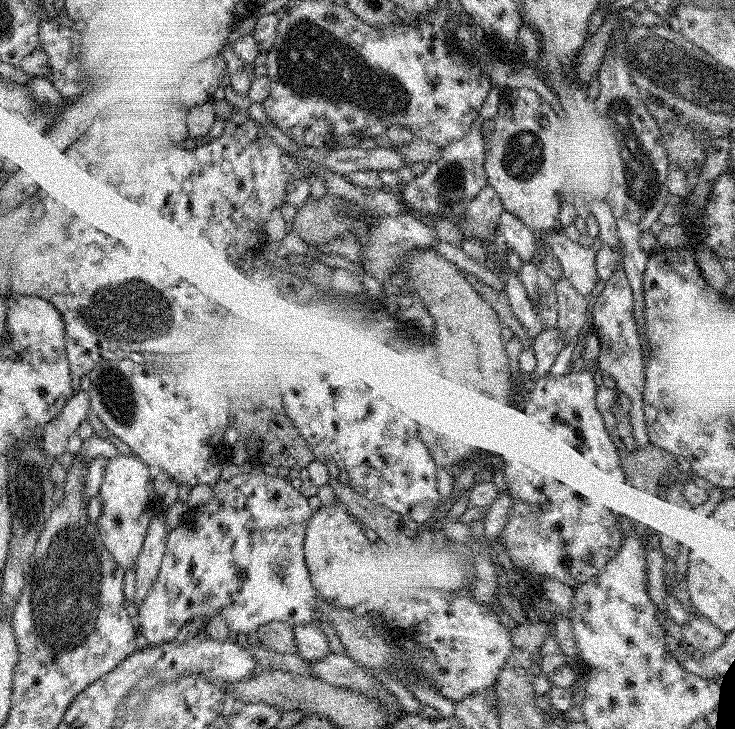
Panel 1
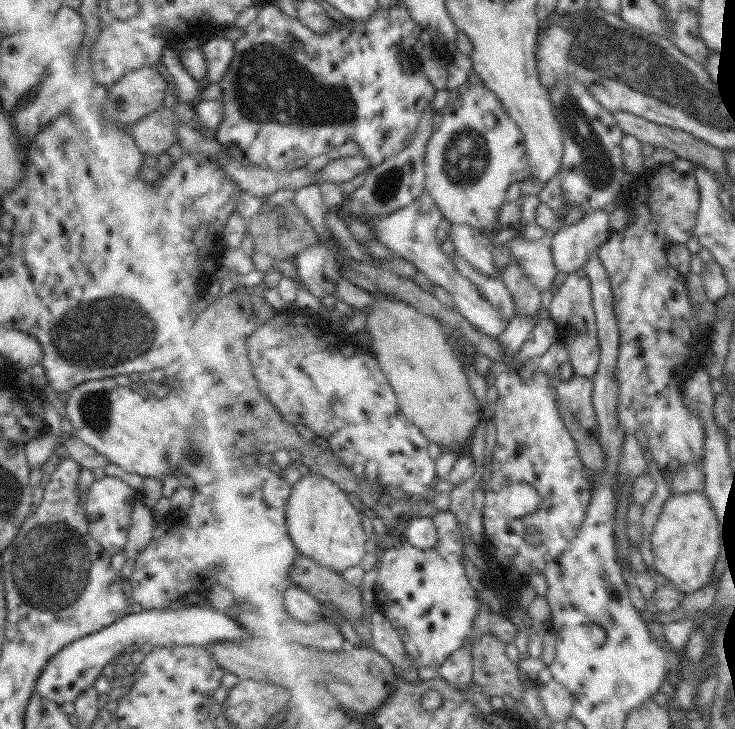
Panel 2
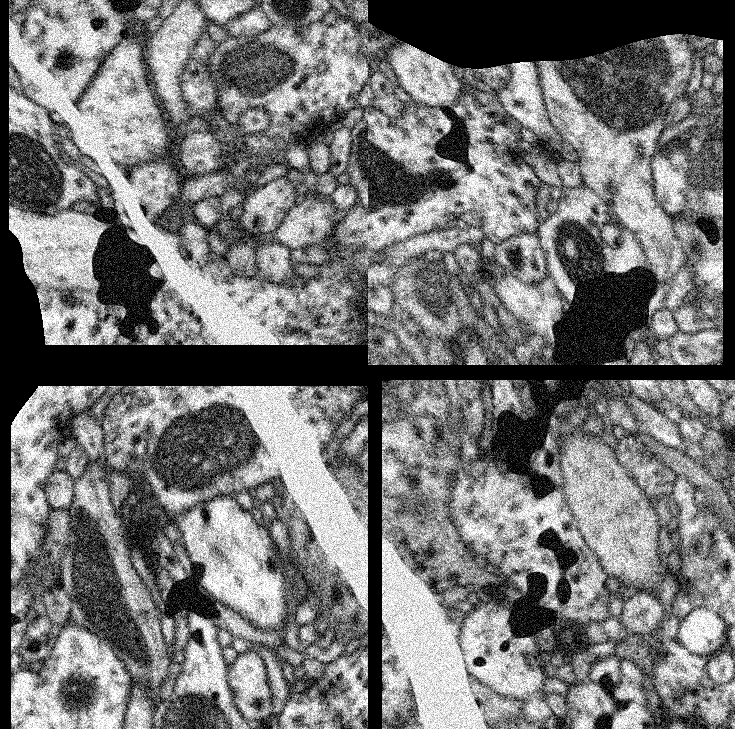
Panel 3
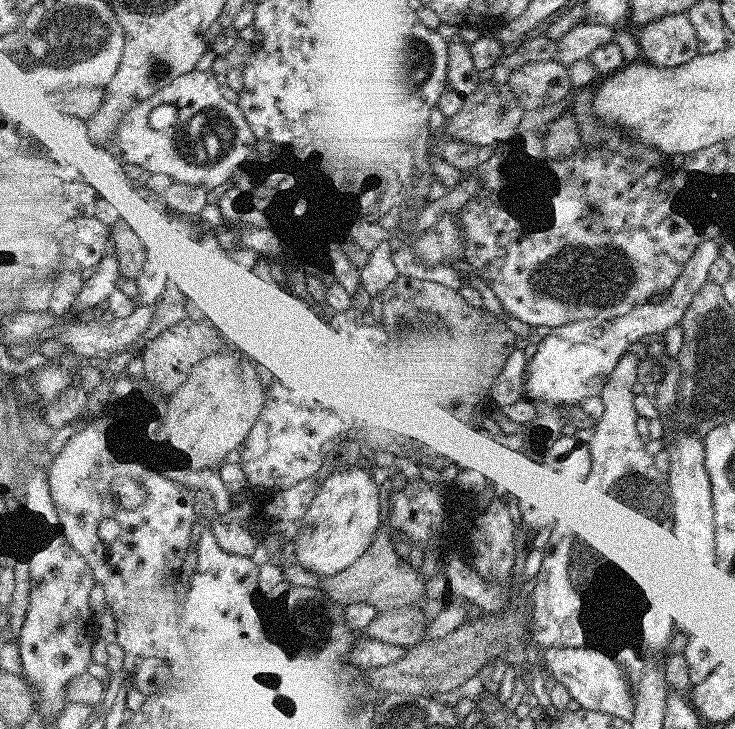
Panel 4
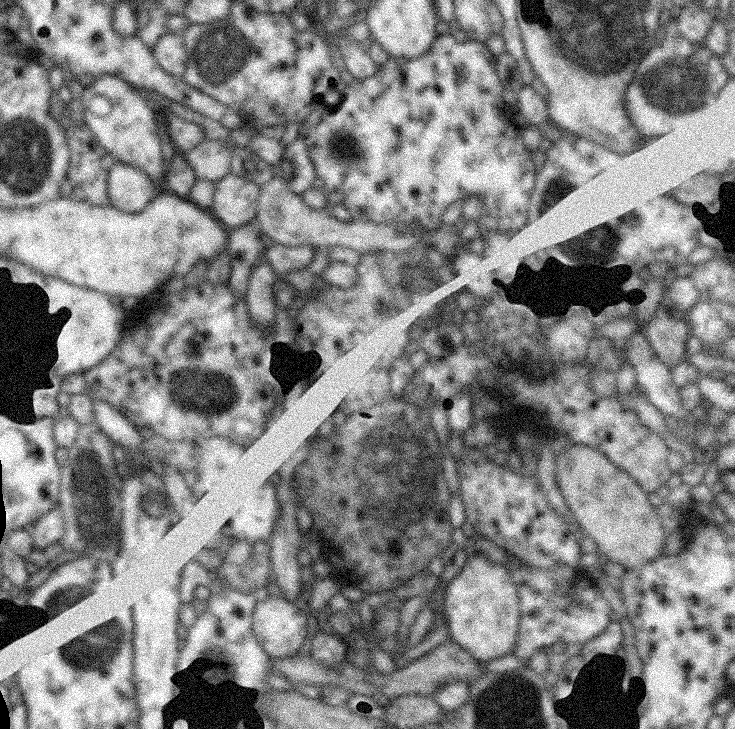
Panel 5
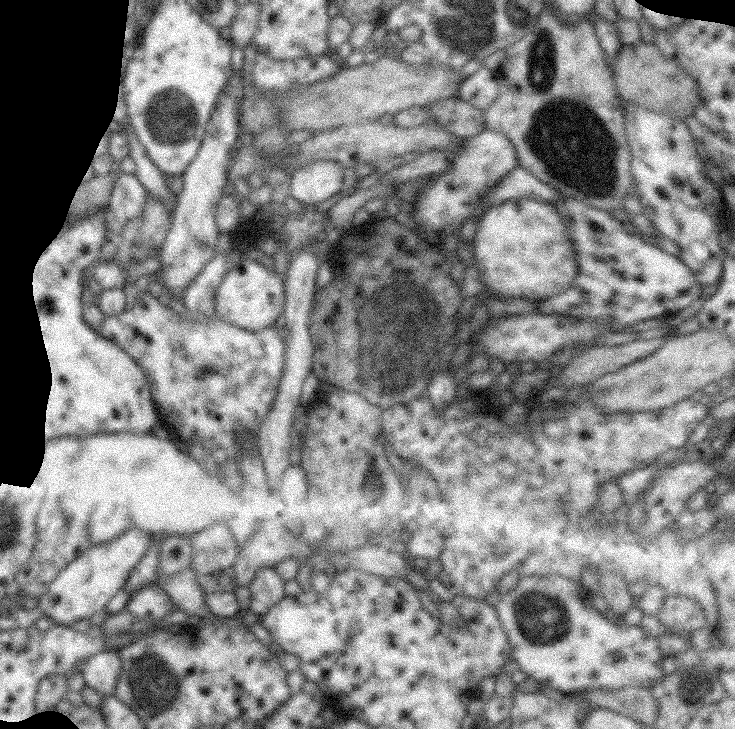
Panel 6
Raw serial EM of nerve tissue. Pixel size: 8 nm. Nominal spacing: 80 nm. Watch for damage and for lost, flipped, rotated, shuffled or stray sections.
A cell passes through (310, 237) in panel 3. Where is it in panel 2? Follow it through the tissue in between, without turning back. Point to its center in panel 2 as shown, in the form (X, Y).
(155, 135)

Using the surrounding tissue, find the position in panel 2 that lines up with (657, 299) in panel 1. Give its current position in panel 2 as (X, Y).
(617, 280)

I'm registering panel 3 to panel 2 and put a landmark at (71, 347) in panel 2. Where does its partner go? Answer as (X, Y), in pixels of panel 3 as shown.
(179, 467)

